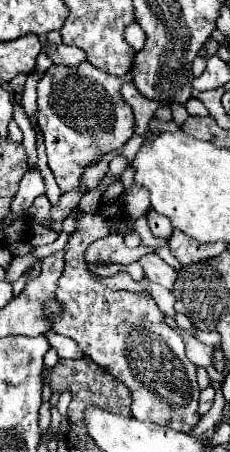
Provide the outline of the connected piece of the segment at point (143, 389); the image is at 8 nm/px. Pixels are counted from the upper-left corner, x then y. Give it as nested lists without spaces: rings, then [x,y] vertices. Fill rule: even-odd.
[[[75,209],[73,213],[69,213],[69,217],[75,217],[77,229],[65,245],[65,251],[67,251],[65,253],[65,269],[63,269],[63,275],[61,275],[61,279],[57,283],[57,291],[55,291],[55,299],[61,303],[63,311],[53,315],[51,331],[71,337],[79,345],[83,355],[91,357],[93,363],[97,363],[109,375],[113,375],[117,381],[121,381],[129,387],[129,393],[133,399],[131,415],[135,419],[151,421],[151,423],[157,423],[163,427],[171,427],[175,431],[183,431],[183,433],[191,431],[195,427],[195,423],[201,419],[197,413],[199,387],[195,381],[197,367],[185,355],[183,337],[165,323],[165,315],[157,307],[153,297],[145,297],[141,293],[133,293],[133,291],[125,291],[125,289],[109,289],[107,285],[101,283],[99,275],[95,275],[89,269],[89,265],[85,263],[83,253],[85,253],[89,241],[95,241],[95,239],[111,233],[109,221],[105,221],[99,213],[83,213],[81,209]]]

